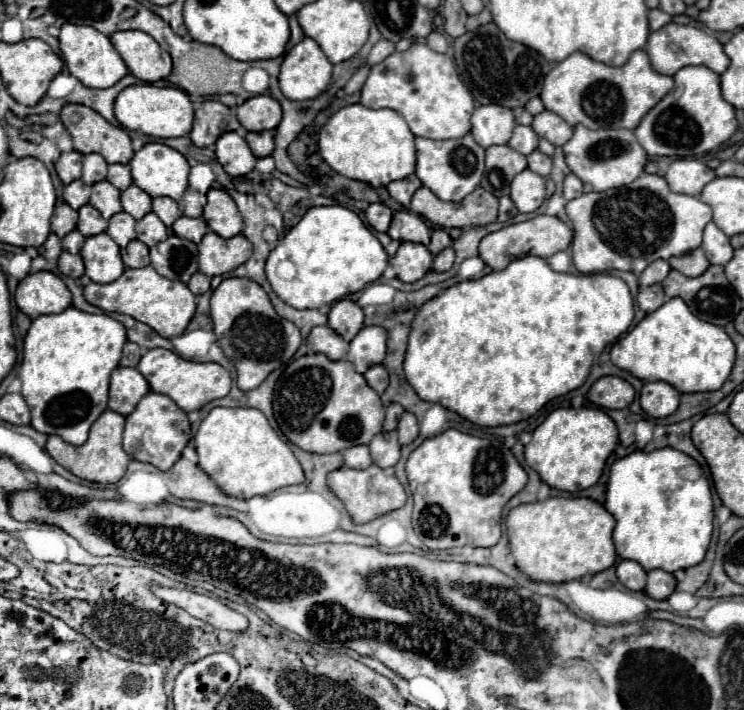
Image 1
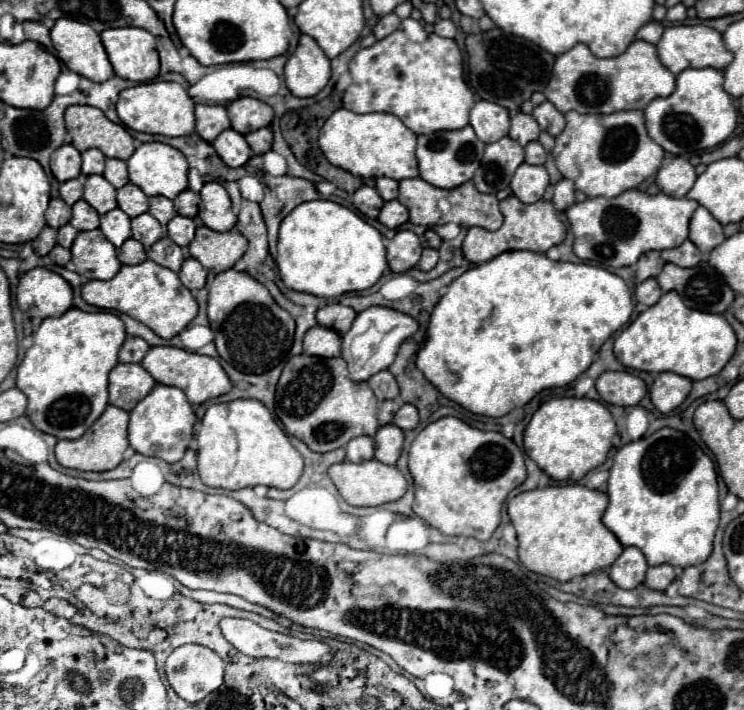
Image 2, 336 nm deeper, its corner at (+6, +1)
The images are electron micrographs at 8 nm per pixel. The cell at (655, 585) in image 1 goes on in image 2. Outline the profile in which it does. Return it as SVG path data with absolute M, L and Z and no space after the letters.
M660 564L660 566L652 566L648 568L646 572L646 580L644 584L650 588L650 590L666 590L668 584L676 578L676 570L670 566L670 564Z

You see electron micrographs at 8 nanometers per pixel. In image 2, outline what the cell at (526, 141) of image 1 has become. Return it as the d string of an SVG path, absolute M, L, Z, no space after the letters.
M518 112L512 118L512 126L510 126L510 134L508 136L512 136L512 140L516 140L520 146L526 146L528 142L538 140L538 134L540 134L540 126L530 114Z

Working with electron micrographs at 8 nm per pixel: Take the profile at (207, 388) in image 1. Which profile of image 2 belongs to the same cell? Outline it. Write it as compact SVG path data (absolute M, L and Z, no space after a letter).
M154 346L148 350L148 354L144 356L144 360L140 362L144 370L148 370L152 374L152 378L158 384L164 386L174 386L180 388L190 404L202 404L210 398L228 394L232 384L230 378L226 376L224 368L218 364L218 360L210 358L210 356L202 356L196 352L186 352L182 348L174 348L174 346Z

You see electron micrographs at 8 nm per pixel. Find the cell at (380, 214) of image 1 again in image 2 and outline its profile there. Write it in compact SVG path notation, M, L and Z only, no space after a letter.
M362 186L362 188L358 188L358 190L352 194L352 204L354 204L354 208L362 212L366 218L376 220L376 218L378 218L378 212L380 212L380 208L382 208L382 204L384 204L384 200L382 200L380 194L376 192L376 188Z

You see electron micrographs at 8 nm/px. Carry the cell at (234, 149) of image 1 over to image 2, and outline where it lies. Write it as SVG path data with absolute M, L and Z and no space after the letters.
M232 128L224 130L214 142L212 142L214 150L218 152L218 156L222 158L224 164L228 164L230 168L238 168L244 166L248 162L248 158L252 156L252 150L248 146L248 142L244 140L244 136Z

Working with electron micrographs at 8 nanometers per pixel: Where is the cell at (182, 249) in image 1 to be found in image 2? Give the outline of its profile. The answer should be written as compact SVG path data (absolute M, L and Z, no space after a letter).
M166 236L166 238L160 238L148 250L148 258L154 260L156 264L164 266L164 268L170 268L172 272L178 272L182 268L182 262L184 262L184 252L182 252L182 248L176 242L172 242Z

